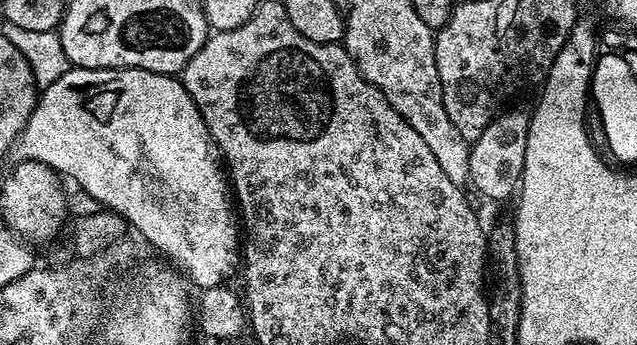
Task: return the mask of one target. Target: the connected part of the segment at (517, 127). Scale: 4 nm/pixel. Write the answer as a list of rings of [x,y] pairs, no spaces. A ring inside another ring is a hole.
[[[503,110],[487,125],[482,135],[474,141],[470,153],[470,177],[472,187],[488,199],[506,199],[519,188],[524,173],[526,141],[529,139],[527,110]]]

